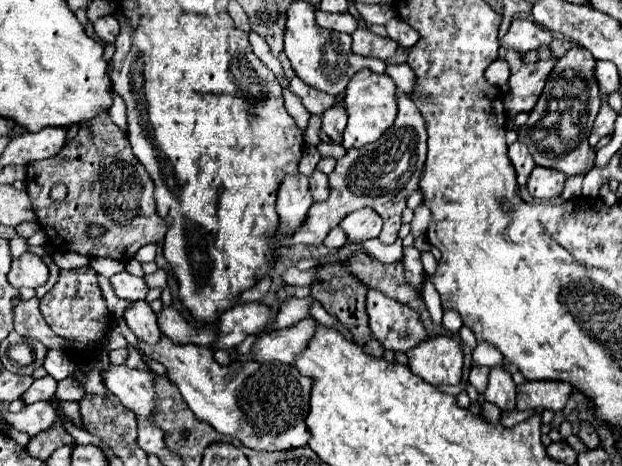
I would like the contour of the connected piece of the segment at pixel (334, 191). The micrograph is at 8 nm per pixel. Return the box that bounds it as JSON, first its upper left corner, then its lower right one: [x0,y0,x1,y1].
[281,95,427,245]

